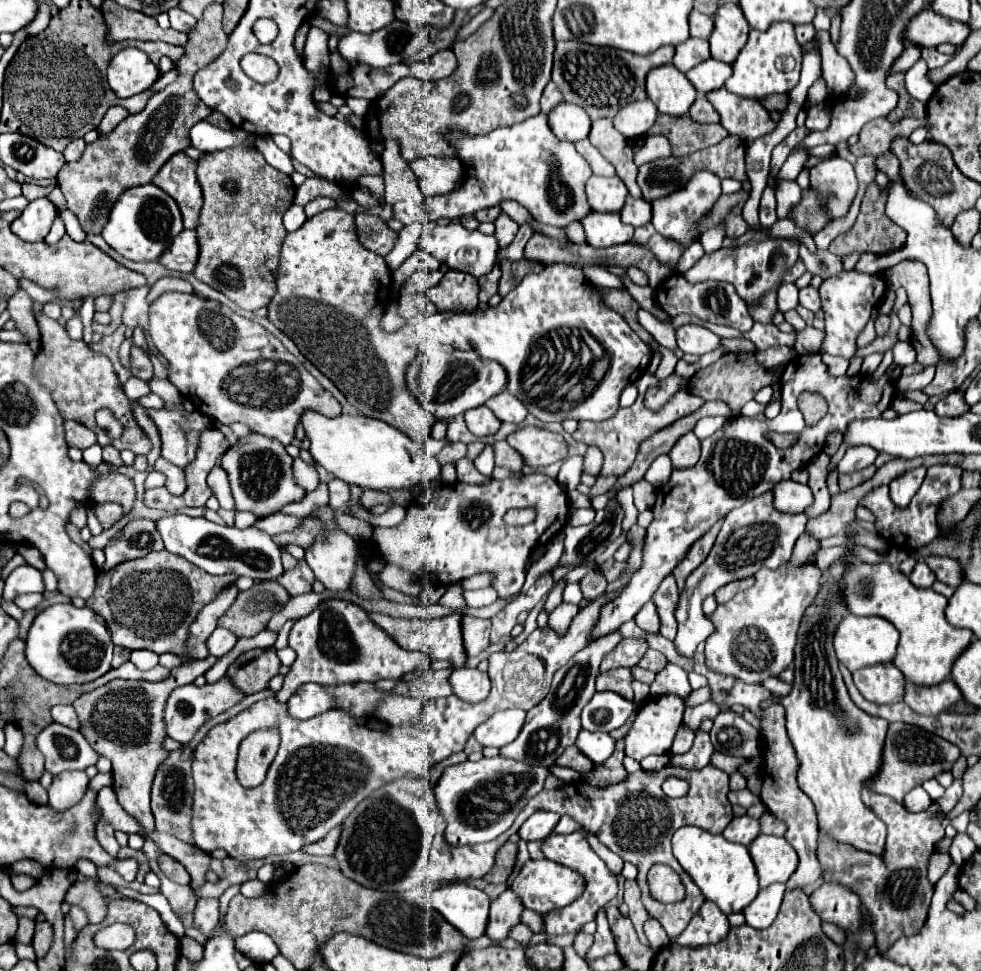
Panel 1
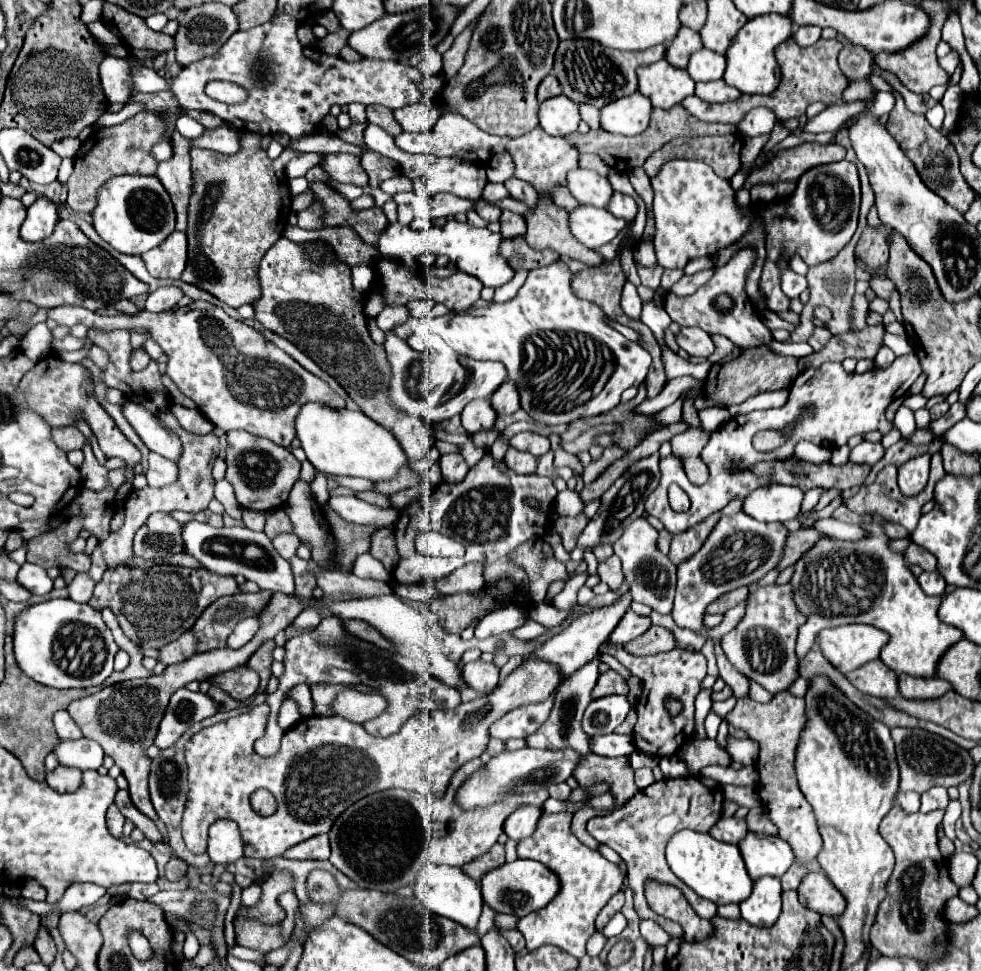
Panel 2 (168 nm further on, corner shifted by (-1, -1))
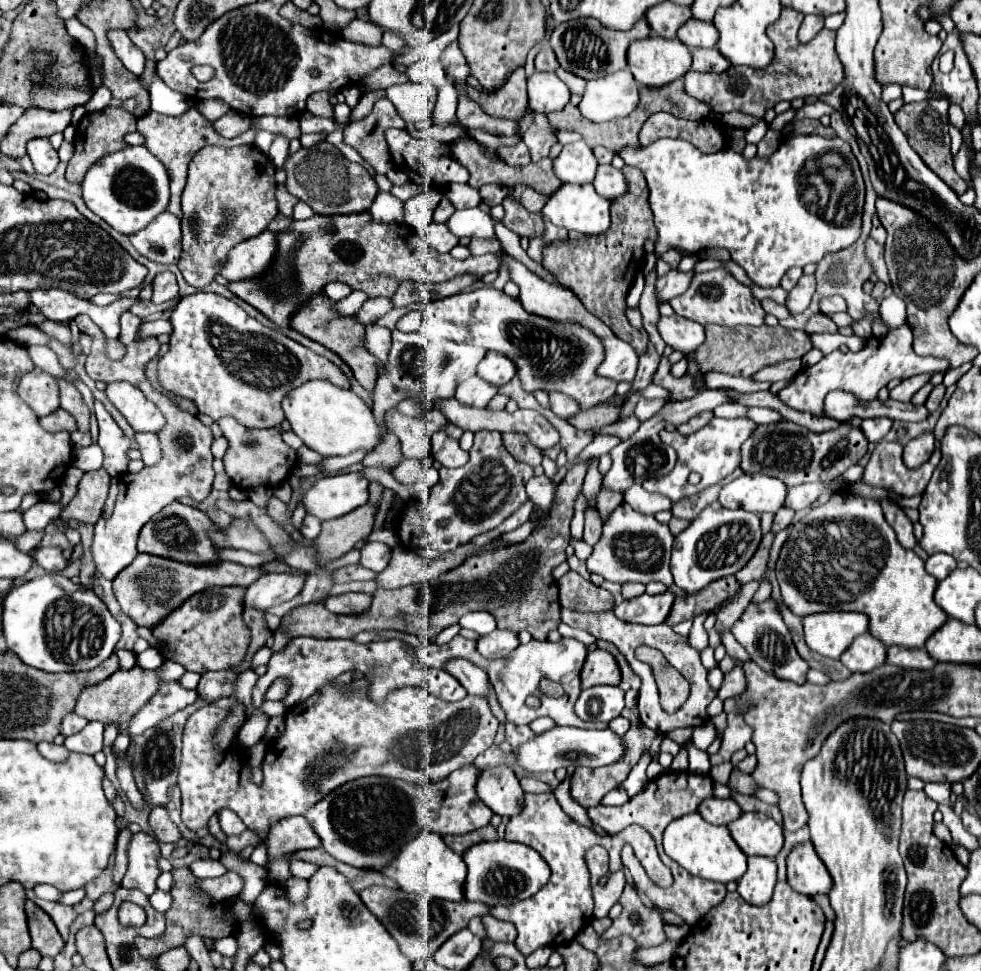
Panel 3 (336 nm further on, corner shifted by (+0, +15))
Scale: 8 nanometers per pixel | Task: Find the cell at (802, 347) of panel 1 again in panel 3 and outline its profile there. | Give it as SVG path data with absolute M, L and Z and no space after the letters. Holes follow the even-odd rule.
M819 312L819 314L811 316L811 320L805 326L805 332L807 334L815 334L815 332L831 332L831 334L835 334L837 326L833 324L833 320L829 316L825 316L825 314Z

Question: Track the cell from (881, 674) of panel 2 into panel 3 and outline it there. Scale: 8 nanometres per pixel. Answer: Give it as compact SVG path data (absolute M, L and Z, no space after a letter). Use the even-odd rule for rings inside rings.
M869 632L857 636L851 646L841 654L843 666L847 666L851 672L871 672L873 668L885 664L885 658L885 644L881 640L875 640Z

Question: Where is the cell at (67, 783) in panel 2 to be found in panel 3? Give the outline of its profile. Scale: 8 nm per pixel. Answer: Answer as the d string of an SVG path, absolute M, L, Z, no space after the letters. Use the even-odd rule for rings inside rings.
M39 742L37 748L51 762L59 762L59 760L65 760L69 756L69 750L65 746L57 746L57 744L51 744L51 742Z

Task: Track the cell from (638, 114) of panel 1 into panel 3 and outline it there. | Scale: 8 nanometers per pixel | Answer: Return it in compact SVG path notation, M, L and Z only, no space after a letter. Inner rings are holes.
M625 68L589 80L579 102L579 110L591 122L607 122L631 114L635 104L639 104L639 84Z

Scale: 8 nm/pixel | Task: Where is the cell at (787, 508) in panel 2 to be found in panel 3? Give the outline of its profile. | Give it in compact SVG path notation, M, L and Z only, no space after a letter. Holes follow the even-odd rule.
M741 474L737 480L725 484L719 492L719 502L729 510L747 510L755 514L775 514L785 500L787 488L781 480L763 474Z

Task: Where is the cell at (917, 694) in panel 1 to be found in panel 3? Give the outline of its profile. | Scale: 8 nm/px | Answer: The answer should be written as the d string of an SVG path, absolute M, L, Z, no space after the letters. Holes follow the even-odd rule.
M889 646L887 648L887 664L895 664L895 666L903 666L903 668L927 670L927 668L935 666L935 660L927 654L925 648Z

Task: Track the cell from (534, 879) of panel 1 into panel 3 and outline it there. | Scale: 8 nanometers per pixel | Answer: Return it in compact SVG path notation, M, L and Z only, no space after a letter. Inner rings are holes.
M503 838L491 842L479 842L463 854L467 864L467 878L463 884L463 896L471 902L483 902L487 906L513 904L517 900L531 898L549 880L547 862L529 846L519 842L507 842Z

